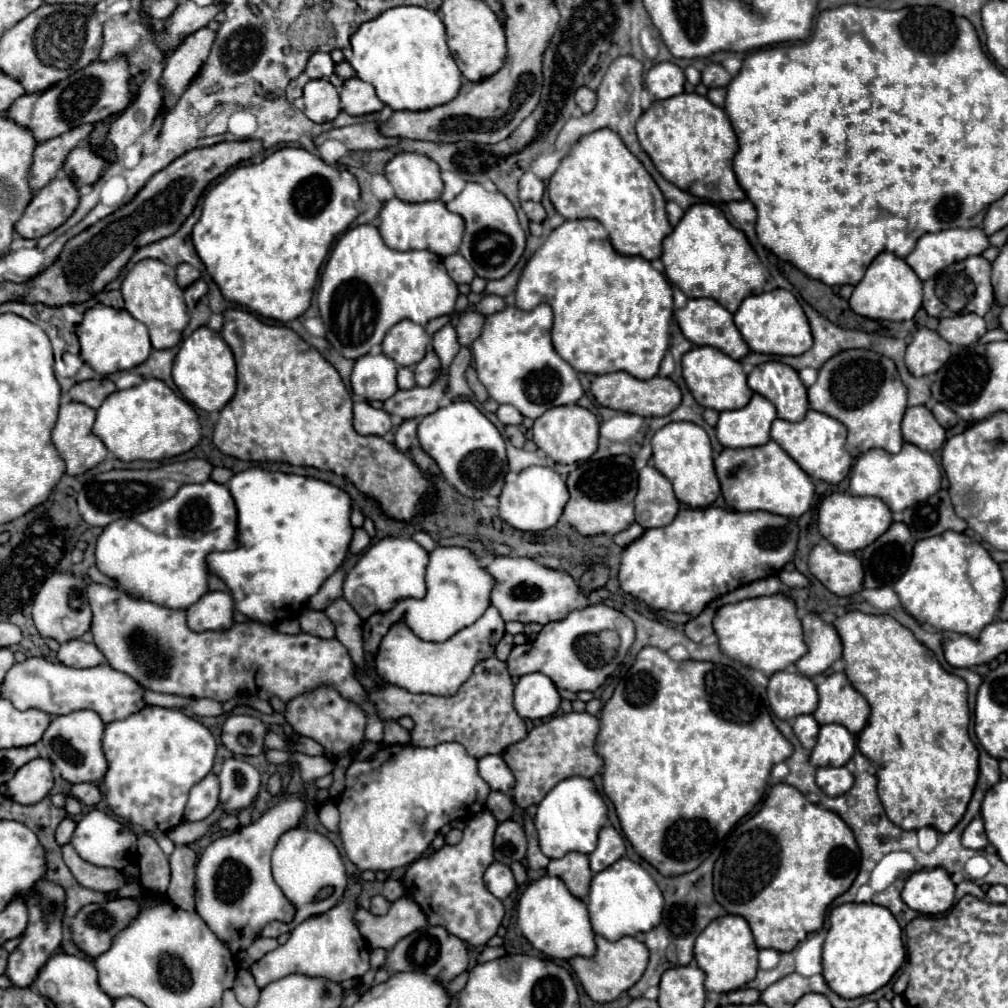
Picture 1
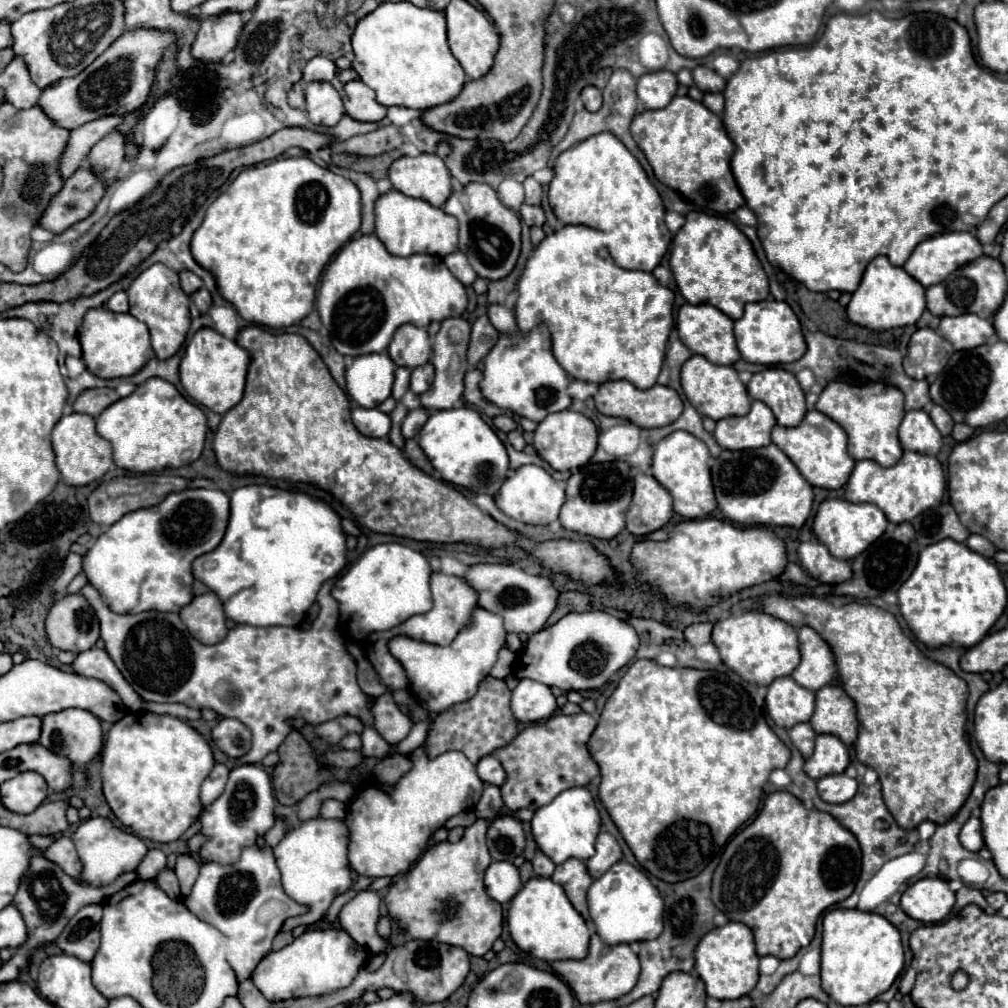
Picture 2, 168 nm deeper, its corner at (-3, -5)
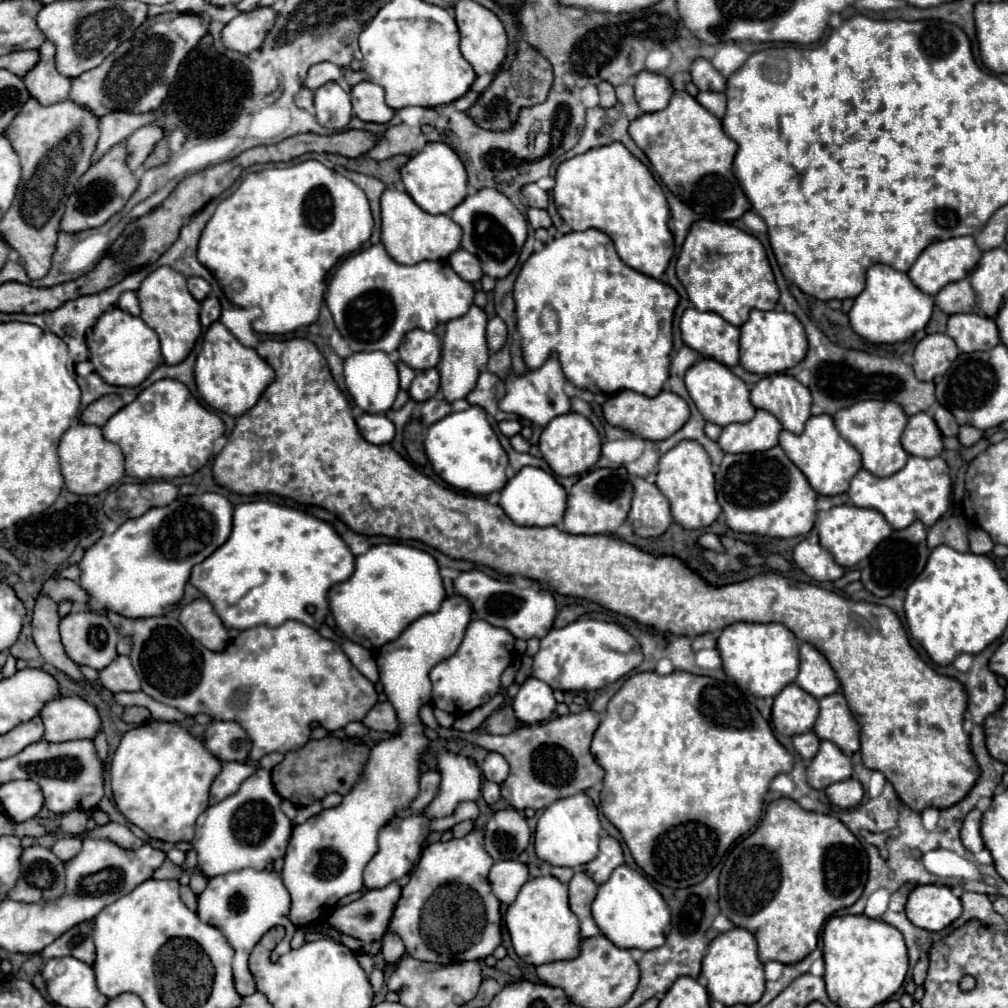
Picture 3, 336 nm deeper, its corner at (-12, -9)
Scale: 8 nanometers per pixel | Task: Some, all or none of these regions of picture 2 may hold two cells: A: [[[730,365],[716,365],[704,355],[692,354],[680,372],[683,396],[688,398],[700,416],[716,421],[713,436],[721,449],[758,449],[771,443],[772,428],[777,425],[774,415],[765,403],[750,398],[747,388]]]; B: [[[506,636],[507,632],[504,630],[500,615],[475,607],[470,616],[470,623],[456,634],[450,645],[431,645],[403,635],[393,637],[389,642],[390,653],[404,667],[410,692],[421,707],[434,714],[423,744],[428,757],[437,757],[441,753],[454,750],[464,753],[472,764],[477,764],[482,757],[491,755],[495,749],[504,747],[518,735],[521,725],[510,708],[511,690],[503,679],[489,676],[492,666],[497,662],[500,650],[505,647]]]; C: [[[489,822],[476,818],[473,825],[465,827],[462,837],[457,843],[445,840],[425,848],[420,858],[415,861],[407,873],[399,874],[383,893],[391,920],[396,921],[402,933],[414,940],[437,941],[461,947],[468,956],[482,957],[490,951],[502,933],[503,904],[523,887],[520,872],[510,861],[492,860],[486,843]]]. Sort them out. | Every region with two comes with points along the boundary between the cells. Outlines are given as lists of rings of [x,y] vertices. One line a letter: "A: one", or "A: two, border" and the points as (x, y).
A: two, border (753, 400), (746, 414), (725, 416), (716, 422)
B: two, border (488, 676), (479, 683), (475, 693), (470, 698), (453, 704), (434, 715)
C: two, border (492, 860), (485, 868), (483, 884), (487, 894), (502, 904)

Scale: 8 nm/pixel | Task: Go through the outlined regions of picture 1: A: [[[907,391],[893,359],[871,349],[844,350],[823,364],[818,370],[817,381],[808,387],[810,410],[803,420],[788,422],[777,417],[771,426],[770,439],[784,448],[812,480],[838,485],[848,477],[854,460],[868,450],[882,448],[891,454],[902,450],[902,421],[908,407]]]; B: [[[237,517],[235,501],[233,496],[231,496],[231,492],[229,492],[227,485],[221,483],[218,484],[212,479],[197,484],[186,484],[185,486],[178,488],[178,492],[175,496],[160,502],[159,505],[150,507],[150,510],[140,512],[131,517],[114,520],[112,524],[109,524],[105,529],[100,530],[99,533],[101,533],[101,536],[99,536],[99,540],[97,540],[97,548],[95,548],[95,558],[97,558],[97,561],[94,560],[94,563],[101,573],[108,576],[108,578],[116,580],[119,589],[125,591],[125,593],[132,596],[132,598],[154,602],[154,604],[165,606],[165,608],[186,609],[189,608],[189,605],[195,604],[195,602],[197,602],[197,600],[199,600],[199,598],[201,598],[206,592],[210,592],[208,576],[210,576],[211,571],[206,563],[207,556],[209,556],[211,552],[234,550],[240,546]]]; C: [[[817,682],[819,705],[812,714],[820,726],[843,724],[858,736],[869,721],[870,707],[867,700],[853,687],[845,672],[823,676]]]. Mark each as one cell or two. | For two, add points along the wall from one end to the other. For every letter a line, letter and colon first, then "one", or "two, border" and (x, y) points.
A: two, border (810, 409), (826, 413), (843, 424), (847, 432), (844, 448), (854, 459)
B: one
C: one

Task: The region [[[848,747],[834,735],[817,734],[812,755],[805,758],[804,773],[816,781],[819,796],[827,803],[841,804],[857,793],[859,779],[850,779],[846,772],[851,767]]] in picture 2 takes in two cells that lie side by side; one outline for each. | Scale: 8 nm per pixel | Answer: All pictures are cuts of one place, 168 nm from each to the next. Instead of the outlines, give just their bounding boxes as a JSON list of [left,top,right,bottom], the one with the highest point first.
[[804,734,851,781],[816,772,859,804]]

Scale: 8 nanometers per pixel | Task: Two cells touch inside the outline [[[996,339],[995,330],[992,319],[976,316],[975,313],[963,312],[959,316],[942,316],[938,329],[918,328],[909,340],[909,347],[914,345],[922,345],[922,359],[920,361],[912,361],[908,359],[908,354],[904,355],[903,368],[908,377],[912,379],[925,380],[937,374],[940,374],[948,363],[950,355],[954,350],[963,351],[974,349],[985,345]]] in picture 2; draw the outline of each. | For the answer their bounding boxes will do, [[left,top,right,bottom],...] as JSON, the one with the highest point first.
[[937,312,996,351],[903,328,955,380]]

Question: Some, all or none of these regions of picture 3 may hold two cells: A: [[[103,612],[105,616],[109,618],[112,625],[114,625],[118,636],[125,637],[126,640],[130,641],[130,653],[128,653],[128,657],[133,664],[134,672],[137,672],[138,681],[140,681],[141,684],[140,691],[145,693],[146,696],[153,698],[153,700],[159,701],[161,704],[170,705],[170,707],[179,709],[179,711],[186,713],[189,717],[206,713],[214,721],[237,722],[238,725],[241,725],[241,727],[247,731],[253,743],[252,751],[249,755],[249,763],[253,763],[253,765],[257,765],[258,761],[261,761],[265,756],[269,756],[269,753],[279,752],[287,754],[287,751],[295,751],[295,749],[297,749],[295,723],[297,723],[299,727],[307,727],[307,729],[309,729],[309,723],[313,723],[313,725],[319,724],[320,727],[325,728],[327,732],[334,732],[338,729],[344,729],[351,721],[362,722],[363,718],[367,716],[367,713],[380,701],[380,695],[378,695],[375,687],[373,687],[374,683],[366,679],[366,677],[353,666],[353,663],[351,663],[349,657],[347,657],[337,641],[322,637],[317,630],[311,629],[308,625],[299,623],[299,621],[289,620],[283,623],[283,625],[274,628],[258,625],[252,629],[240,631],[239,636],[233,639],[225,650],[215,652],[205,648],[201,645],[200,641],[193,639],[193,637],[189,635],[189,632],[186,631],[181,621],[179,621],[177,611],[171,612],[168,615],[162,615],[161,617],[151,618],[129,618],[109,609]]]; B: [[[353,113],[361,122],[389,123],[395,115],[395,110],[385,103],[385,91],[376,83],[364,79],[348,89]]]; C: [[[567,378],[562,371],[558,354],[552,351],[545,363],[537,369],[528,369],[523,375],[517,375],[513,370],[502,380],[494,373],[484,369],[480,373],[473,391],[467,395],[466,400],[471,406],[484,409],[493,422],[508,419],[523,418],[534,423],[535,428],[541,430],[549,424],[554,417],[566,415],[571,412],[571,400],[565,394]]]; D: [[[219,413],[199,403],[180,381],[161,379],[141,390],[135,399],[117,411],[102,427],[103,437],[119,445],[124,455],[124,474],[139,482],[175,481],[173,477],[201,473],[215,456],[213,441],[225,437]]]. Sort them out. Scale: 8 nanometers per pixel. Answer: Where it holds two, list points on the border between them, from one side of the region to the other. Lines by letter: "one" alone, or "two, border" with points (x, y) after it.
A: one
B: one
C: two, border (504, 380), (504, 394), (497, 404), (502, 410), (513, 413), (517, 417)
D: one

